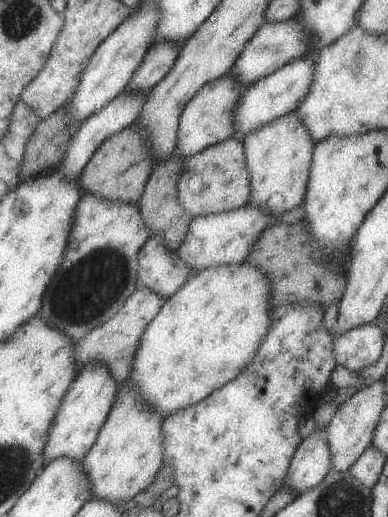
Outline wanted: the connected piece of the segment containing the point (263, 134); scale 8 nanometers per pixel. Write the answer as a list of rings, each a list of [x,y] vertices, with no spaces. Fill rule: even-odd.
[[[292,111],[287,115],[265,122],[260,128],[247,132],[242,139],[248,170],[250,171],[250,203],[265,210],[273,217],[281,215],[284,211],[289,211],[305,199],[312,157],[316,143],[311,137],[304,121],[300,120],[300,115]]]

